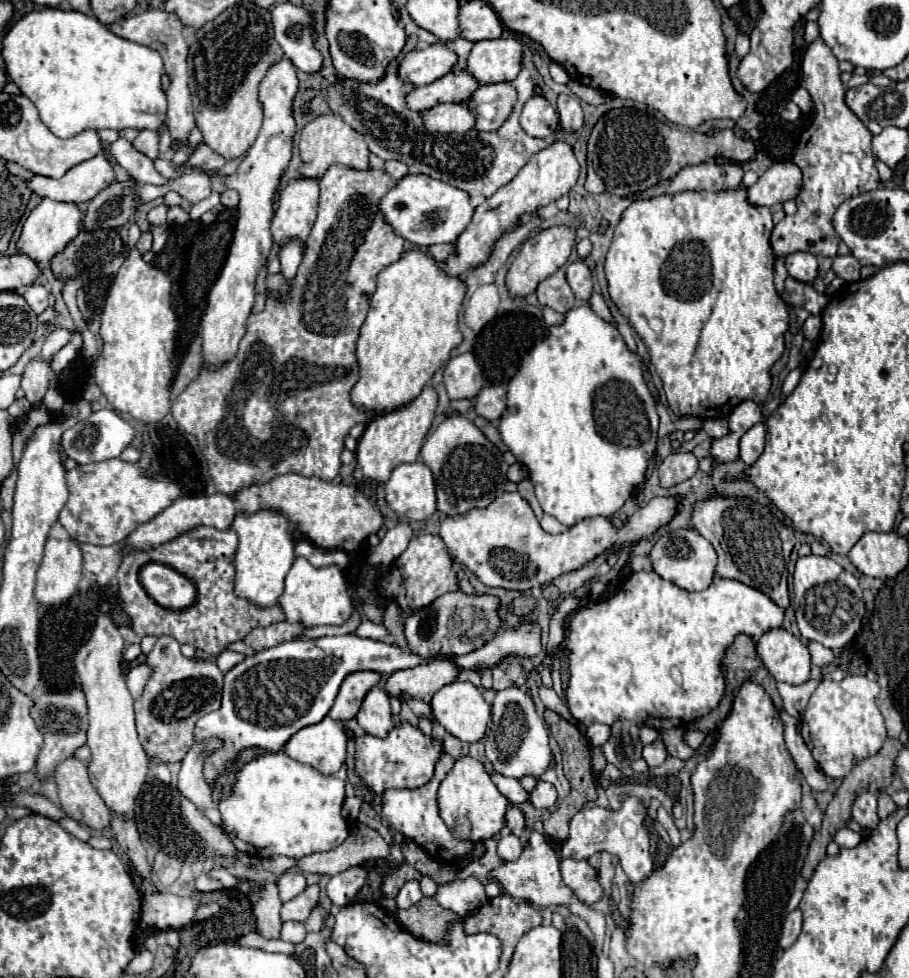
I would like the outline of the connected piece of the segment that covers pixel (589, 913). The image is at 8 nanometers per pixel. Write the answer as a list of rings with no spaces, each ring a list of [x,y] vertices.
[[[532,833],[528,839],[528,845],[524,847],[520,859],[516,863],[500,863],[498,867],[494,867],[490,871],[490,879],[496,881],[506,895],[514,897],[514,899],[522,899],[522,901],[530,901],[530,905],[538,905],[538,907],[552,907],[552,905],[566,905],[570,909],[572,915],[584,919],[588,923],[588,927],[592,929],[598,947],[602,947],[604,943],[604,935],[606,935],[606,921],[604,915],[590,909],[584,901],[580,901],[570,887],[564,885],[562,875],[560,875],[560,863],[556,853],[552,851],[552,847],[548,845],[546,837],[540,833]]]

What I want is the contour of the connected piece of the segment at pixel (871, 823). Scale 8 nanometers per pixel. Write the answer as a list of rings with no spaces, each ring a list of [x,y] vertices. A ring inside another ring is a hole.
[[[862,793],[856,797],[852,805],[852,819],[858,821],[864,829],[872,829],[878,825],[878,815],[876,815],[876,795],[874,793]]]

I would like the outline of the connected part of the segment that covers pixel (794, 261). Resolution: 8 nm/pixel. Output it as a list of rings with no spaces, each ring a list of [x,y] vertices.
[[[802,251],[790,253],[784,257],[784,263],[786,263],[788,275],[798,281],[810,283],[818,275],[818,261],[816,261],[816,255],[812,253],[802,253]]]

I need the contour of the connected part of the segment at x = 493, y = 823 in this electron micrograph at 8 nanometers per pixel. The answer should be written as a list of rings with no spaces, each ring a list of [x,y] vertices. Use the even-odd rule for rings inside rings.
[[[470,755],[456,759],[452,771],[446,775],[438,789],[440,817],[458,839],[466,841],[484,841],[498,835],[506,823],[504,813],[508,805],[508,799],[498,791],[484,765]]]

